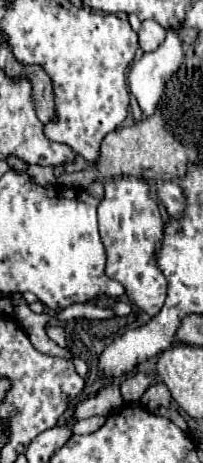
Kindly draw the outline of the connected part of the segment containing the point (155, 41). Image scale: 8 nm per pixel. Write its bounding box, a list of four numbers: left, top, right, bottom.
[139,19,167,53]

